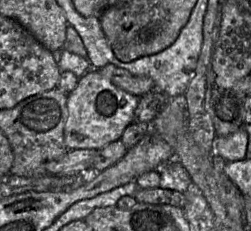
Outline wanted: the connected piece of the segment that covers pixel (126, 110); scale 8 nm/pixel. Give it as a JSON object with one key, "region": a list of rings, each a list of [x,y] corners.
{"region":[[[89,69],[78,78],[76,88],[67,97],[67,119],[64,125],[64,143],[67,150],[99,150],[119,140],[132,123],[137,105],[137,96],[112,84],[97,69]]]}

